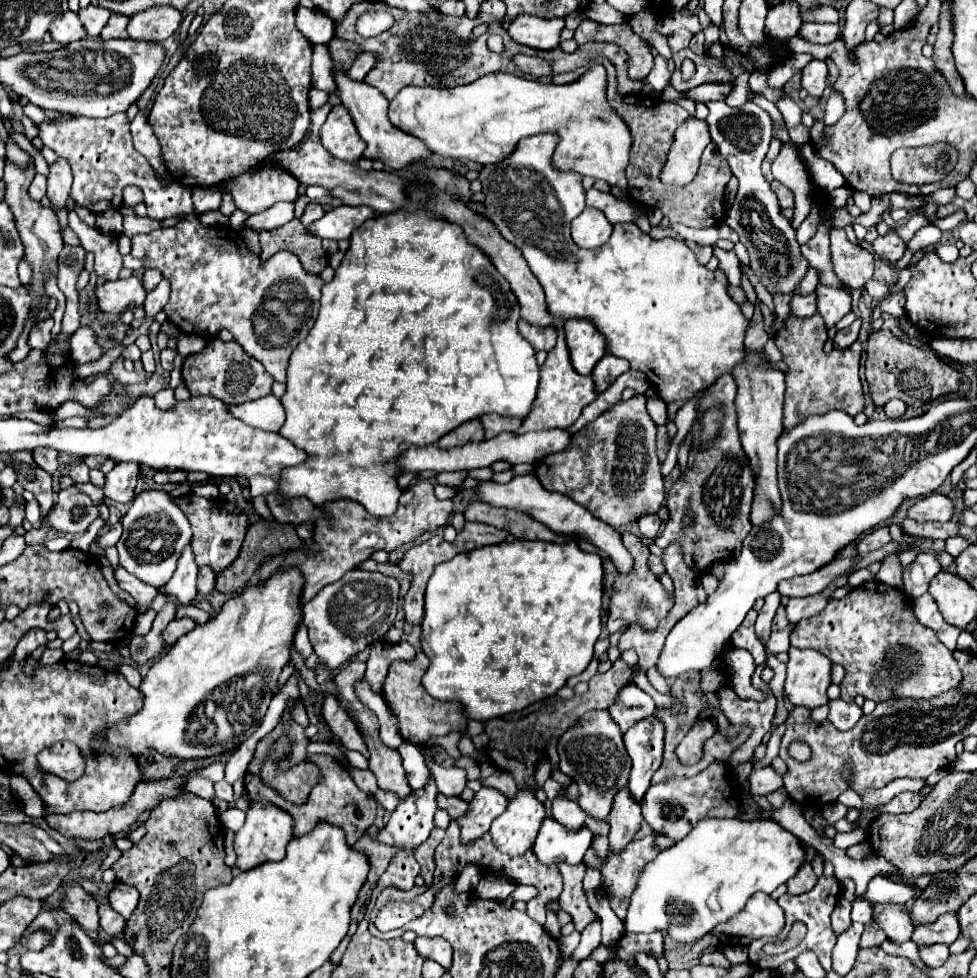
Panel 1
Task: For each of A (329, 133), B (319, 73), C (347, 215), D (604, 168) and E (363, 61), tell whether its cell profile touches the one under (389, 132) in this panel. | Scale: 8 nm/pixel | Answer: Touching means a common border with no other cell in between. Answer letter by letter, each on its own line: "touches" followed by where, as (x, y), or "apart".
A: touches (356, 128)
B: touches (333, 78)
C: apart
D: touches (405, 131)
E: touches (351, 77)

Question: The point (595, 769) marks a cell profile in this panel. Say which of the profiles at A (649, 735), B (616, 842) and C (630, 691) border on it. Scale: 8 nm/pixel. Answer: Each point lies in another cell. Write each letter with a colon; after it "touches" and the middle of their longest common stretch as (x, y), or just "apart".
A: touches (628, 756)
B: touches (612, 801)
C: touches (614, 721)

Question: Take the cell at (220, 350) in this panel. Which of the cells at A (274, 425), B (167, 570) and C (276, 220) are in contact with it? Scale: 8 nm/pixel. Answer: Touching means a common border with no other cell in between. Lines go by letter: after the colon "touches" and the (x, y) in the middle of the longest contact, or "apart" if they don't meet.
A: touches (249, 401)
B: apart
C: apart

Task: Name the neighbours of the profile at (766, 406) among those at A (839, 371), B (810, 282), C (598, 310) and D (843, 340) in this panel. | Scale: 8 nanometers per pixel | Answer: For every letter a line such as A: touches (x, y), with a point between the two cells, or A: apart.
A: touches (784, 401)
B: apart
C: touches (740, 364)
D: apart

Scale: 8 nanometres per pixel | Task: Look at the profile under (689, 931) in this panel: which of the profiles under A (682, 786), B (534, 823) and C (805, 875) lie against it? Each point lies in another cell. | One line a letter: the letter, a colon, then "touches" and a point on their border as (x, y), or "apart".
A: touches (702, 820)
B: apart
C: touches (795, 874)

